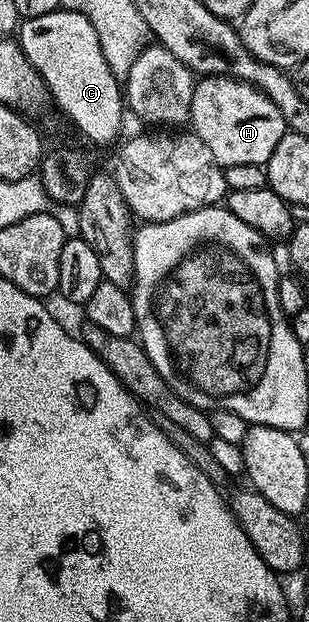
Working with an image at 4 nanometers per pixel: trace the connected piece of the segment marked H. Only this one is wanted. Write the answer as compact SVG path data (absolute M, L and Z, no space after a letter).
M207 75L194 82L189 123L222 168L268 163L275 145L287 134L283 113L262 91L226 75Z

